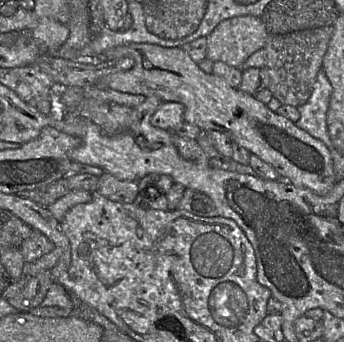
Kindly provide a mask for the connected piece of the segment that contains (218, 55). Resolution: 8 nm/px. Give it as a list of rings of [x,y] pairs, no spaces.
[[[237,16],[219,23],[207,38],[206,58],[240,68],[269,38],[260,17]]]

